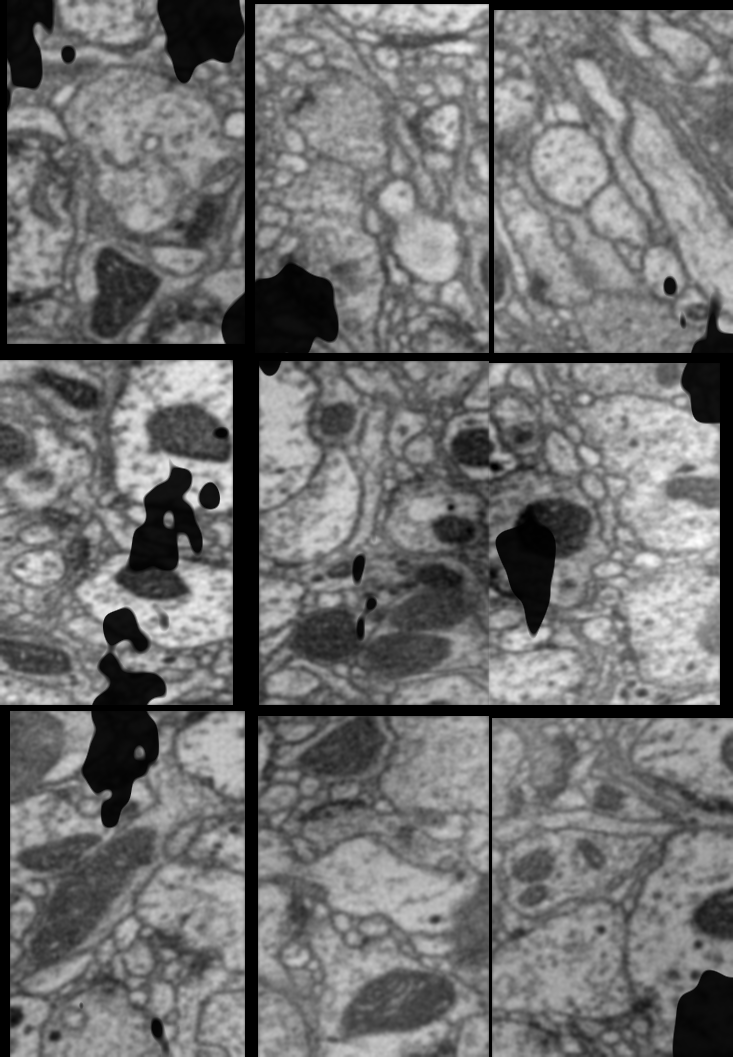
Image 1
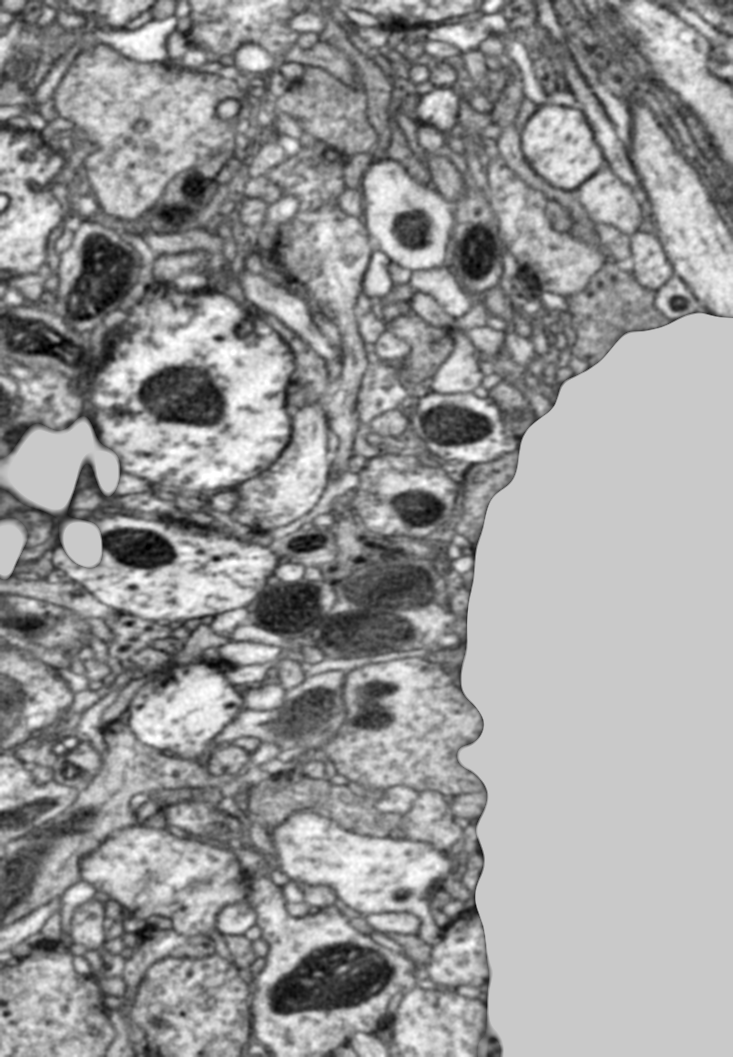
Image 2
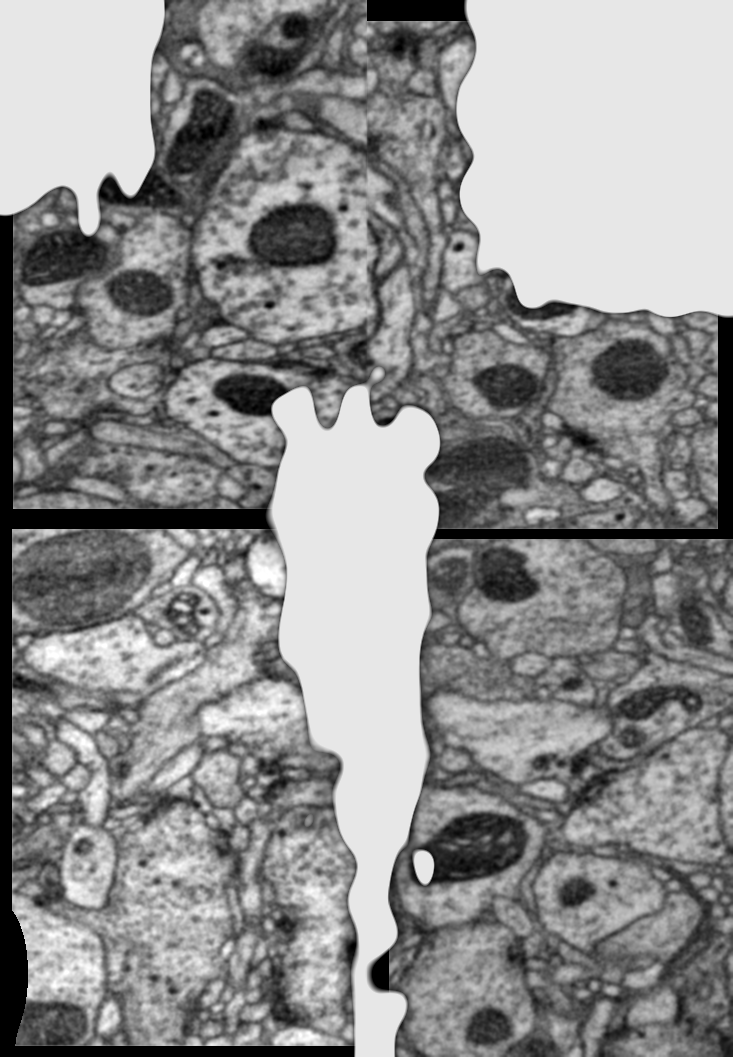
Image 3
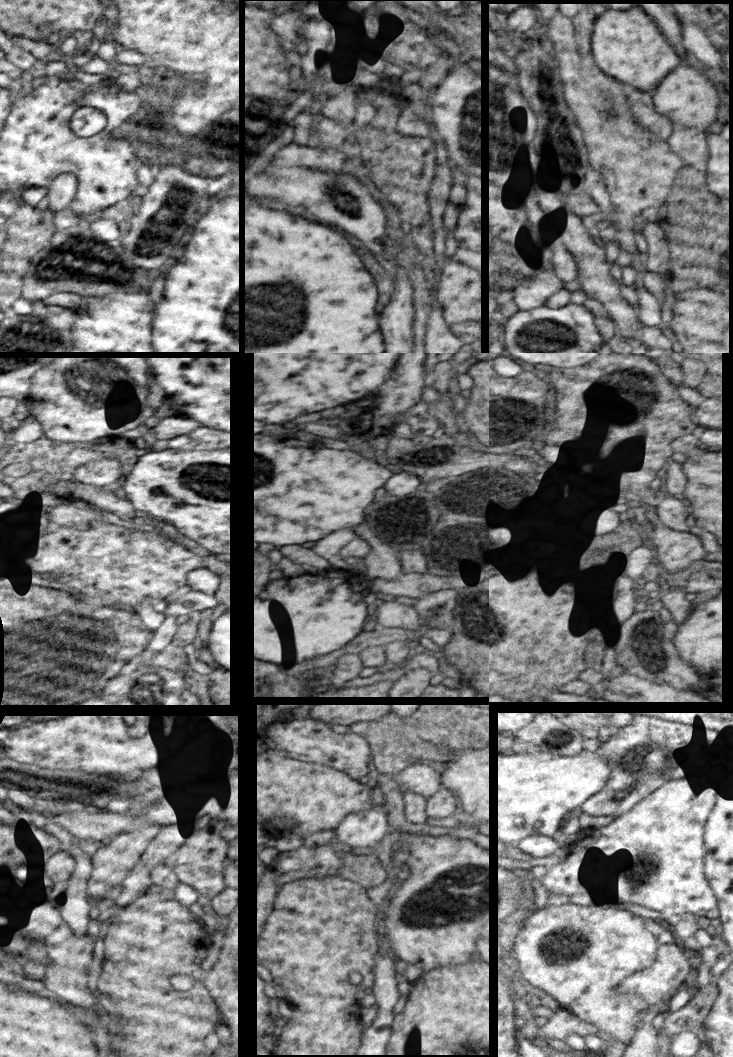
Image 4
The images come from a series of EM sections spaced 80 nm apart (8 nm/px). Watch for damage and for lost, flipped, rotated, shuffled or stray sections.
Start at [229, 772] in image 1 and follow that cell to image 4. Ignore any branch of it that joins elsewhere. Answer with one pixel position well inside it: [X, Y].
[297, 620]

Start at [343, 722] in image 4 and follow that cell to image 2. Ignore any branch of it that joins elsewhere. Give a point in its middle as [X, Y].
[39, 868]

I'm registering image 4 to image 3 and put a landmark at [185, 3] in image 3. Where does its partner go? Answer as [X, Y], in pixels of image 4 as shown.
[152, 88]

